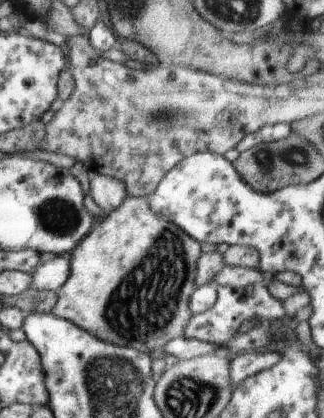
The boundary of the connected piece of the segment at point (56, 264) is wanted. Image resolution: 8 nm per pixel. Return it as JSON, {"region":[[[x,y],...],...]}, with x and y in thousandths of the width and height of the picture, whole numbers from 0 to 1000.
{"region":[[[198,605],[151,627],[123,627],[93,656],[96,684],[120,696],[182,696],[216,656],[216,608]]]}

